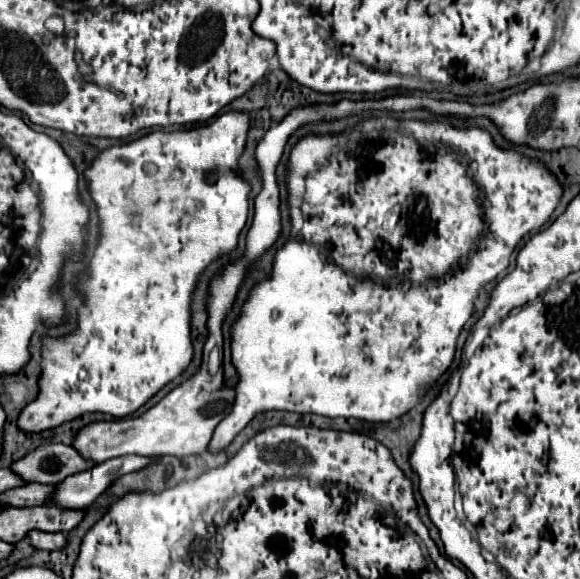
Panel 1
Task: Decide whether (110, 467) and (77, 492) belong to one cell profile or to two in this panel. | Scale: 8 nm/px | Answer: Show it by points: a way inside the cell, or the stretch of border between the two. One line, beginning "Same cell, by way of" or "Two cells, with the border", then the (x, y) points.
Same cell, by way of (80, 496)

